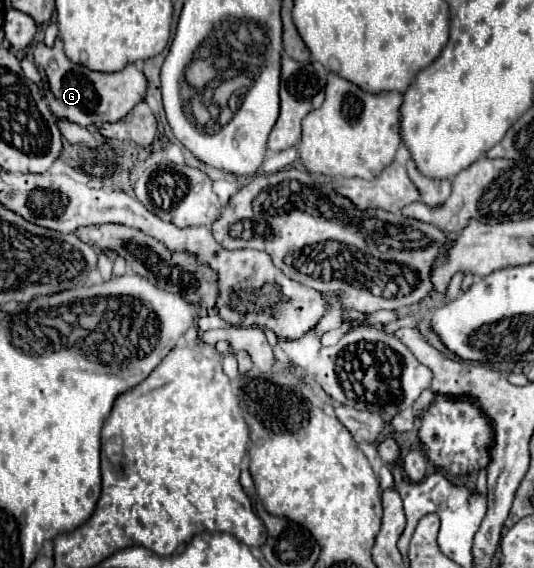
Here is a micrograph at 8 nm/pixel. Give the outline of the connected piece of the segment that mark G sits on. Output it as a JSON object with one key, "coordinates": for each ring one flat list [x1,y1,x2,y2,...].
{"coordinates":[[56,39,54,47,46,47,40,43,34,49,36,67,46,75,48,81,48,105,56,117,70,119,82,127,102,123,114,123,122,119,136,103,144,99,146,93,146,77,136,65,126,65,122,71,116,73,96,73,82,65,72,63,62,49,62,41]]}

